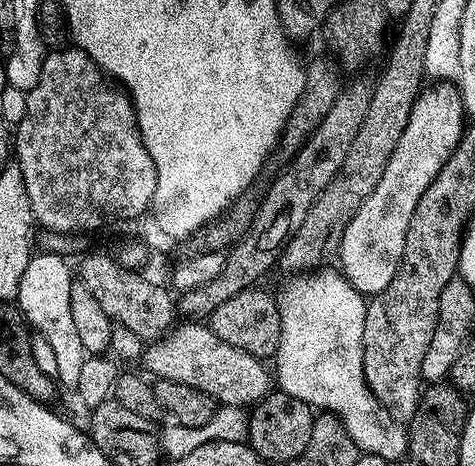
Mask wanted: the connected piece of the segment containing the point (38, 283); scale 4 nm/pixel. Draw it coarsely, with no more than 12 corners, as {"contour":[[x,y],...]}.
{"contour":[[32,254],[17,306],[57,356],[54,378],[78,385],[88,359],[73,326],[73,267]]}

